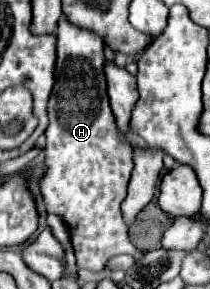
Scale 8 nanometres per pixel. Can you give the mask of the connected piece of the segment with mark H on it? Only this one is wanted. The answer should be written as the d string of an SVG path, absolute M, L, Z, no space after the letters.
M66 16L58 20L56 38L56 84L48 102L50 124L44 148L48 170L40 188L46 210L62 216L70 226L78 266L90 272L102 272L112 256L132 254L136 260L142 258L142 252L128 240L128 224L120 212L134 168L132 146L118 130L108 104L102 38L94 30L72 24Z

